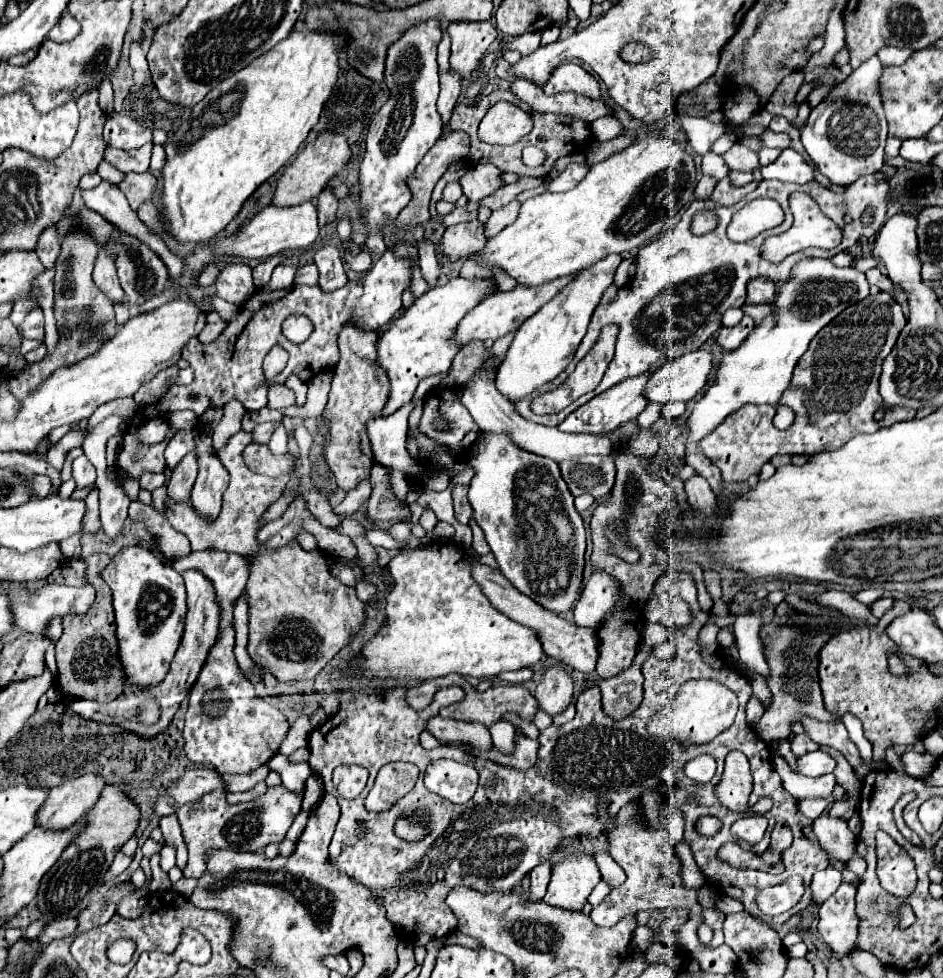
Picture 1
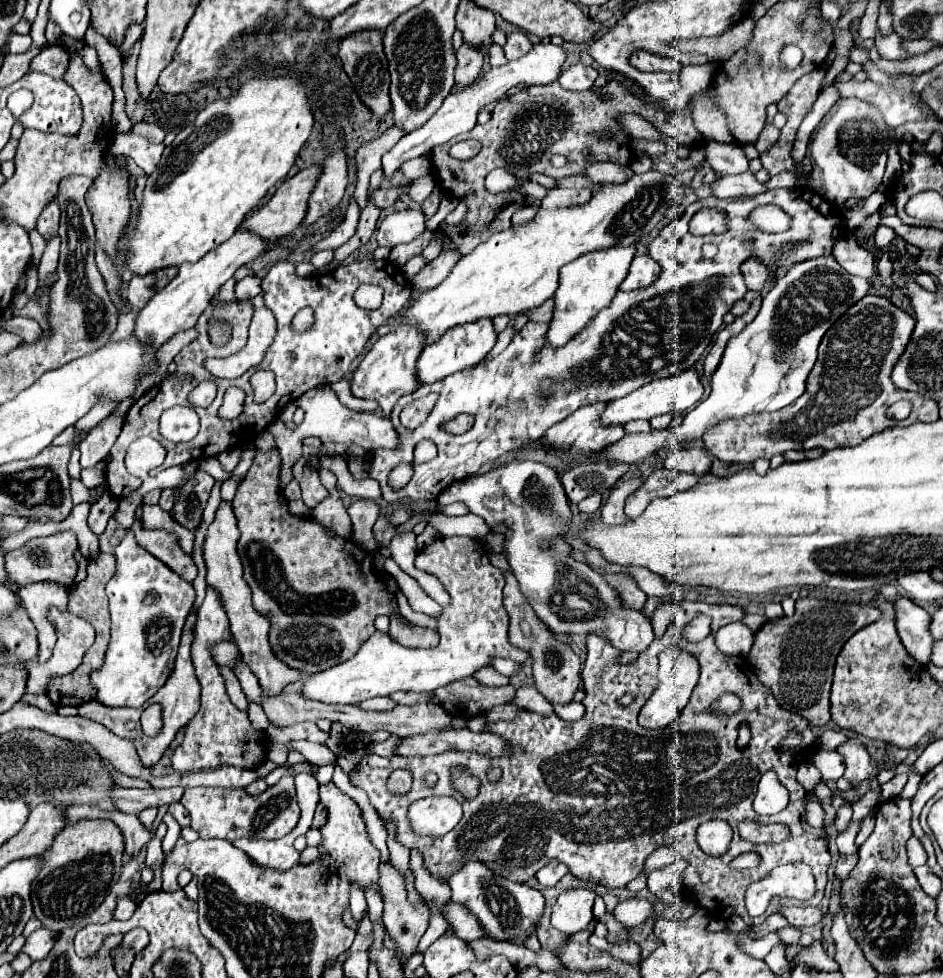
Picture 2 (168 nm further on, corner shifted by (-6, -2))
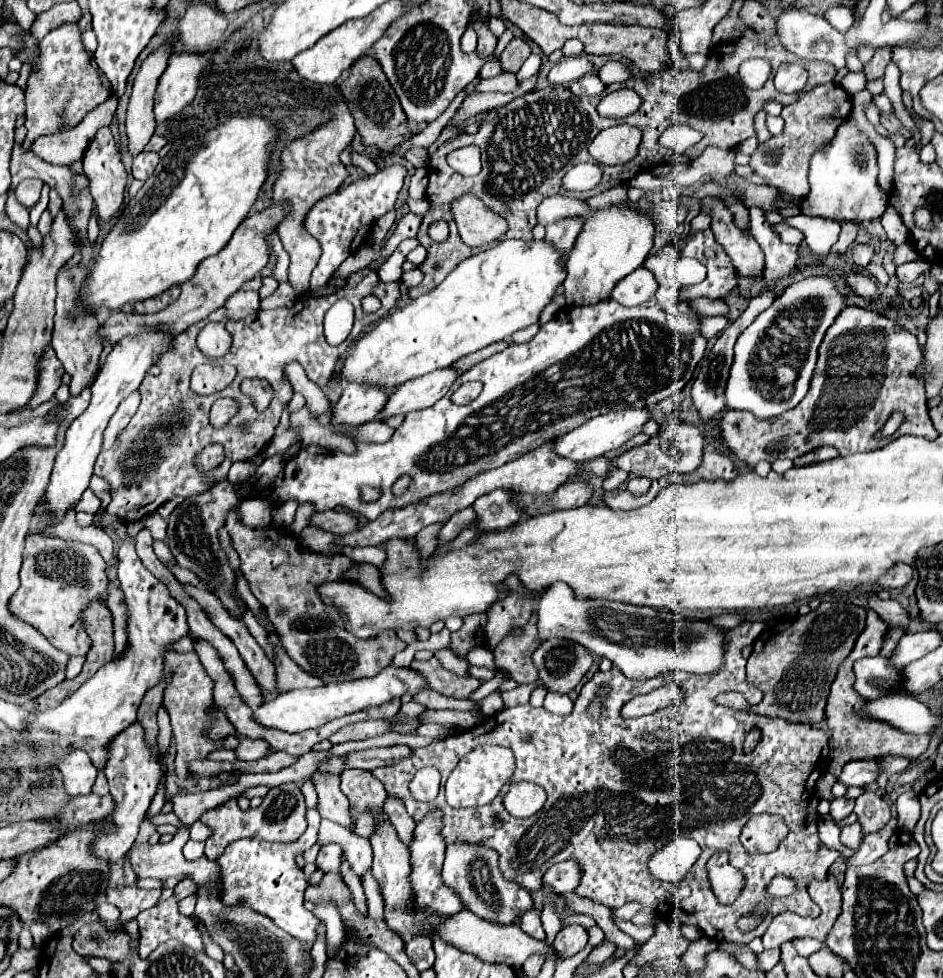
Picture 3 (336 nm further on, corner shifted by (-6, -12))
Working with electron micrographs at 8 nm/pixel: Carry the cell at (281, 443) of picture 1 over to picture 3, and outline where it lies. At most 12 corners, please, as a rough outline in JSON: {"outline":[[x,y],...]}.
{"outline":[[304,502],[296,510],[292,532],[296,536],[310,522],[308,516],[314,514],[312,502]]}

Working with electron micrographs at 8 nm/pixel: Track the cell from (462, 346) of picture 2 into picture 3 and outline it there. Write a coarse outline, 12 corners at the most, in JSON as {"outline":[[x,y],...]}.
{"outline":[[446,366],[402,384],[386,402],[380,420],[428,408],[458,380]]}

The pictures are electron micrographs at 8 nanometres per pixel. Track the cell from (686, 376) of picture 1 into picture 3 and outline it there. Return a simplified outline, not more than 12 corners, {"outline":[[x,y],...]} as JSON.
{"outline":[[650,406],[596,416],[556,440],[590,460],[620,448],[652,420]]}

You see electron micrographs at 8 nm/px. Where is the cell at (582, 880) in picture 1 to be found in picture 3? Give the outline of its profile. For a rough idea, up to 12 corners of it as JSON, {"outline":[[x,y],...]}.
{"outline":[[568,924],[552,946],[568,958],[588,944],[588,930]]}

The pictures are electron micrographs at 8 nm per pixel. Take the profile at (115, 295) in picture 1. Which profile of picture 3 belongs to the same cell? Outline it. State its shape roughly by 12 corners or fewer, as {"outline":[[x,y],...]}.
{"outline":[[110,128],[82,158],[98,224],[124,204],[126,168]]}

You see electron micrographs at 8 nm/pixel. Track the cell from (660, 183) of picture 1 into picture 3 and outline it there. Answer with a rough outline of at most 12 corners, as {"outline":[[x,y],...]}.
{"outline":[[500,240],[342,366],[400,386],[540,320],[566,254]]}

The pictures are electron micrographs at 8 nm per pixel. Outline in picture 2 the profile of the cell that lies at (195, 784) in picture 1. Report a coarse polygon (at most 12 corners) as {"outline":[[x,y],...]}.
{"outline":[[112,788],[120,812],[178,802],[184,788]]}

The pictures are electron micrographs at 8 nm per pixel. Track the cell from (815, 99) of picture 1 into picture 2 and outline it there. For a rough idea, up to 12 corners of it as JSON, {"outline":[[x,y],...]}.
{"outline":[[912,76],[892,88],[874,82],[836,82],[840,96],[874,104],[890,128],[918,120],[920,96]]}

